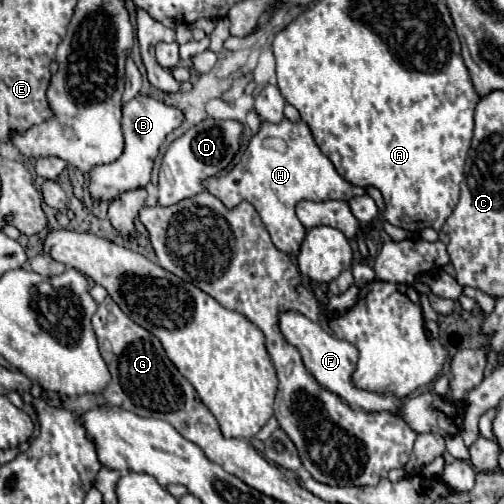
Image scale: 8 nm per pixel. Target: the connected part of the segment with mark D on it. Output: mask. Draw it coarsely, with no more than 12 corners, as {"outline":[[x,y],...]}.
{"outline":[[203,120],[159,170],[159,204],[205,190],[241,148],[243,124]]}

